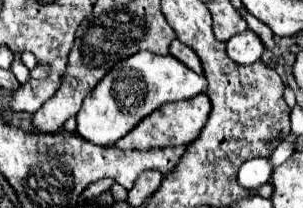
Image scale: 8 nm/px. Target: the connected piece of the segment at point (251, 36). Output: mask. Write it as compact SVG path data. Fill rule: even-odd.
M250 29L234 35L228 41L228 57L232 61L236 61L238 65L250 65L250 63L258 61L262 57L262 53L264 53L264 45L262 45L260 37Z

